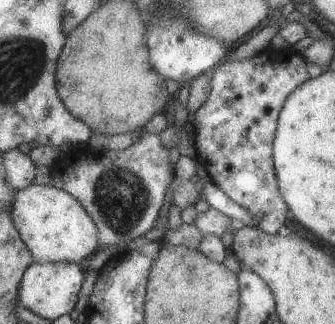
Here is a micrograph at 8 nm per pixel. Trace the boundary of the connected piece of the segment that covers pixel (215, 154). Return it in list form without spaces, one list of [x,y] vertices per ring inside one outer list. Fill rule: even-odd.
[[[269,47],[247,60],[233,61],[231,58],[209,71],[212,74],[211,92],[195,113],[196,131],[192,140],[192,150],[194,157],[207,170],[208,180],[214,182],[231,200],[249,210],[258,222],[258,228],[270,235],[284,231],[284,222],[290,209],[281,194],[274,169],[274,134],[285,99],[300,84],[310,79],[305,66],[305,57],[293,48],[273,50]]]

